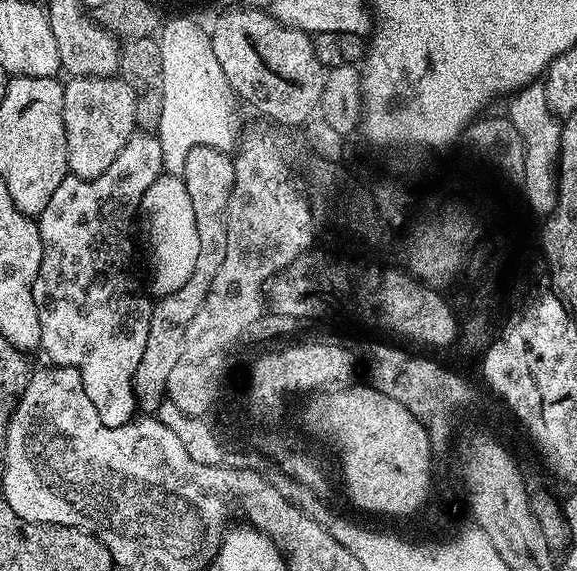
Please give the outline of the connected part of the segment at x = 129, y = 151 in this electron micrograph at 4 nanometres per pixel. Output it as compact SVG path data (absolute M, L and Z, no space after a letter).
M149 131L133 133L119 159L115 159L103 175L90 181L72 175L65 177L39 218L43 261L33 284L33 298L39 311L40 348L45 349L52 364L70 365L79 371L87 399L91 399L95 415L99 415L107 427L123 427L134 420L138 412L133 380L139 359L143 359L143 347L147 347L147 327L154 302L146 290L146 294L141 290L133 274L133 241L129 232L147 187L161 176L164 167L160 139Z

